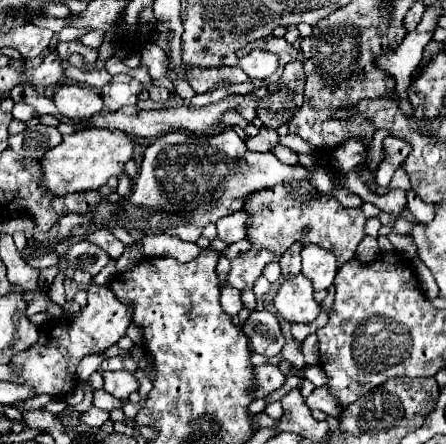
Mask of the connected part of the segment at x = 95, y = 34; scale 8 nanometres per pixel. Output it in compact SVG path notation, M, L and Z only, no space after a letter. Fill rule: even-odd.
M91 30L84 36L82 36L79 40L86 46L97 49L102 44L104 40L104 32L100 30Z

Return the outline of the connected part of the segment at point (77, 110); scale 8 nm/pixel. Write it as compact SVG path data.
M62 85L54 95L54 103L62 115L72 119L94 117L94 113L102 109L100 93L82 85Z

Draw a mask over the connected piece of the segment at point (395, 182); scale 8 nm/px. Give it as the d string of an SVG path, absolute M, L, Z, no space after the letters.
M398 169L398 171L394 173L394 177L392 177L392 181L390 181L388 187L390 187L390 189L410 189L410 181L408 181L406 173L404 173L402 169Z

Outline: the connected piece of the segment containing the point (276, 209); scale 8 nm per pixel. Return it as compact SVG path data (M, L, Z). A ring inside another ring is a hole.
M276 185L272 191L262 191L254 193L248 197L244 209L252 215L248 221L248 237L252 239L254 247L252 251L240 255L238 259L232 261L232 269L228 273L228 283L240 291L246 287L252 287L254 281L262 275L262 269L266 263L280 259L280 255L294 243L294 237L306 239L304 245L316 243L328 251L332 251L338 259L338 267L346 261L350 261L356 253L358 241L364 237L364 225L366 217L358 209L344 209L332 195L322 195L318 199L306 199L306 193L312 187L300 187L294 197L294 189ZM306 229L306 233L304 233Z

